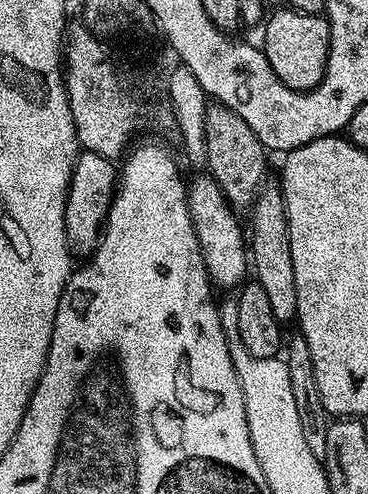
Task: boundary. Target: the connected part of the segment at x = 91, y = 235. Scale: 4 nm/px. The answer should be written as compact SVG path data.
M81 150L72 170L72 180L66 197L66 241L73 256L91 256L100 243L108 222L108 210L116 198L118 167L115 162L93 151Z

